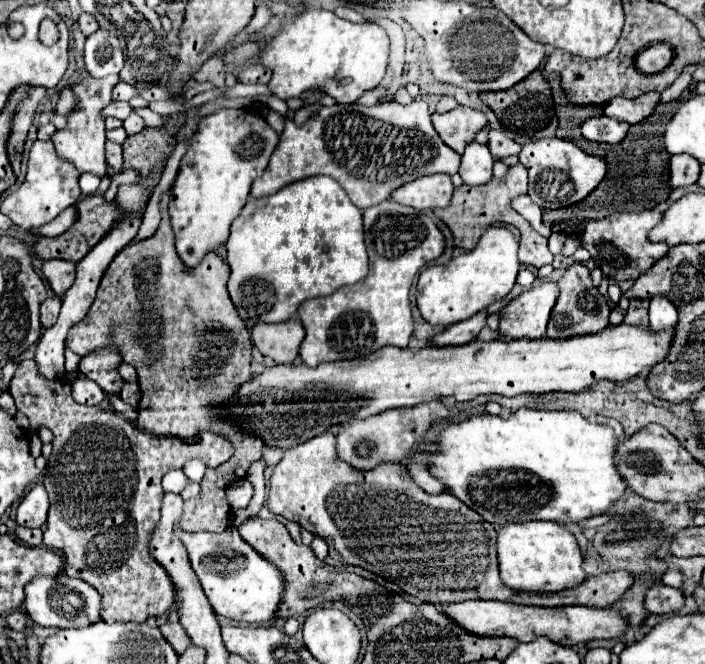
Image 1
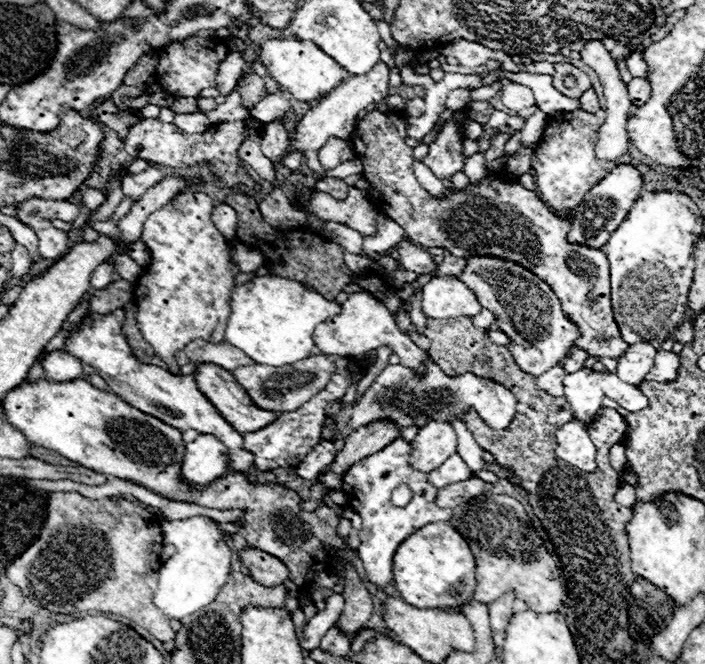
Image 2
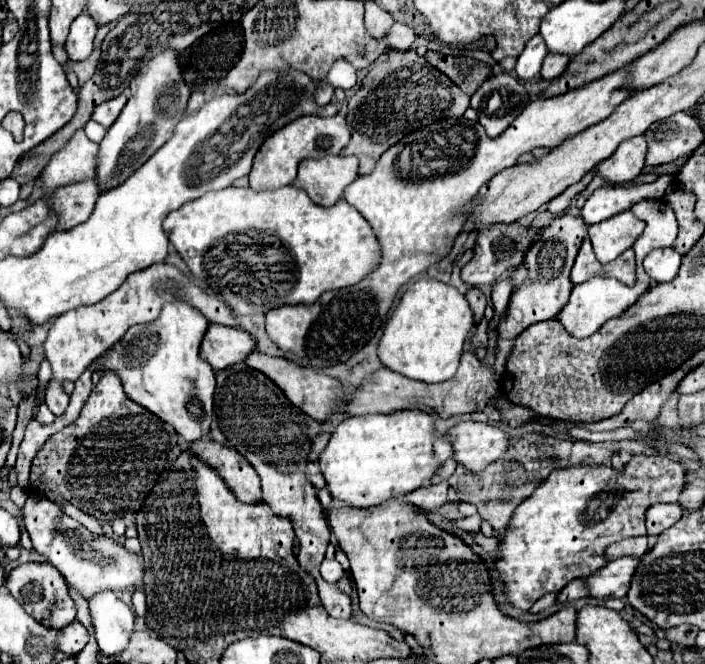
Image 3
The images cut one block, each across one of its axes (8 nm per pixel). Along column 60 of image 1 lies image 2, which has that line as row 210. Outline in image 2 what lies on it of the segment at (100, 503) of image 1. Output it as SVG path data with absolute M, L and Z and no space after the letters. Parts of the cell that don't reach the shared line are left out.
M368 112L368 116L362 120L362 124L356 126L352 132L352 146L356 152L356 158L364 164L364 178L370 182L370 196L384 216L392 218L396 224L400 224L408 236L424 246L424 248L444 248L452 252L456 258L470 258L470 256L496 256L504 260L512 260L536 276L544 280L554 294L560 298L562 308L566 316L580 324L580 340L576 340L574 350L584 348L590 356L608 356L618 358L628 344L622 340L622 336L614 338L598 338L602 332L620 332L618 324L612 316L612 304L610 304L610 266L608 258L598 248L588 248L584 244L570 244L568 242L568 228L572 226L572 214L556 214L550 212L550 208L540 200L540 196L534 190L526 190L518 180L510 178L504 172L486 172L480 184L468 184L464 190L446 190L444 196L436 198L430 192L426 192L420 182L416 180L412 172L412 148L406 146L406 116L402 112Z

